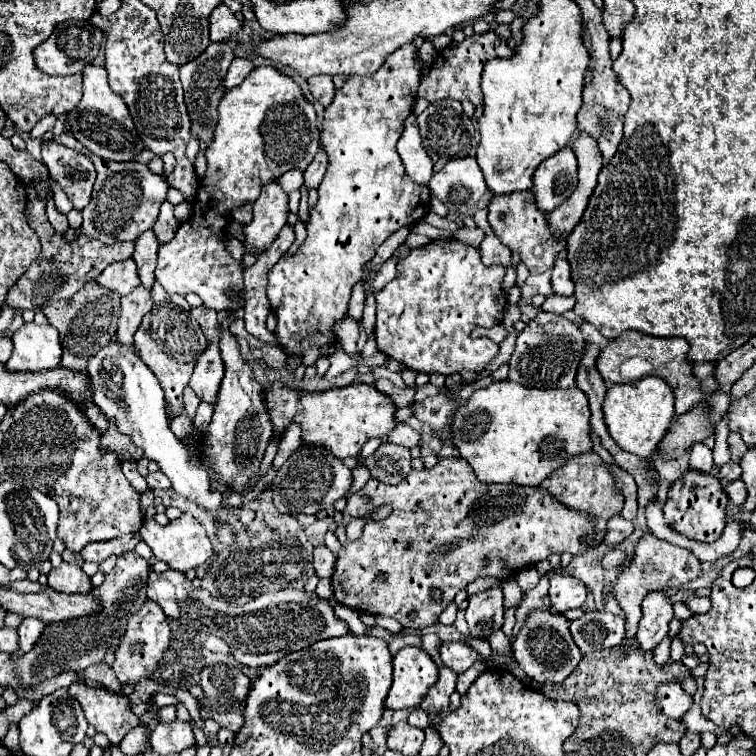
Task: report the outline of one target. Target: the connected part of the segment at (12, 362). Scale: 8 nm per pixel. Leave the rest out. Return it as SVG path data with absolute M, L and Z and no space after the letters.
M34 322L24 324L12 336L14 352L4 364L10 372L34 372L48 370L60 364L62 348L58 330L54 326L38 326Z

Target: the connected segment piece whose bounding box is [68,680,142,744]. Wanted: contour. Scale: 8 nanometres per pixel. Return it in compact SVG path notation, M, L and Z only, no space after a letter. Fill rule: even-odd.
M86 682L72 684L70 694L82 704L88 724L110 738L110 744L118 744L132 726L142 724L142 720L132 712L132 702L122 692L112 692L108 688L94 688Z

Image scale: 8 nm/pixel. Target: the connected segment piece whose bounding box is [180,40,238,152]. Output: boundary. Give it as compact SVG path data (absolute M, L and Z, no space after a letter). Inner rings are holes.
M224 40L224 42L210 42L210 46L192 62L180 66L180 82L184 86L184 102L188 106L188 114L192 118L192 134L198 136L200 142L200 152L206 152L210 146L210 140L214 138L214 126L218 122L218 110L216 106L220 104L220 98L224 96L224 78L226 70L230 68L232 60L236 58L236 48L238 40Z

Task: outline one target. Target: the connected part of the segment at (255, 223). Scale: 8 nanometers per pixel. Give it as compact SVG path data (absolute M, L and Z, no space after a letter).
M276 182L262 186L262 194L254 202L254 218L250 224L242 224L244 252L256 258L264 254L278 236L288 218L288 194L280 190Z

